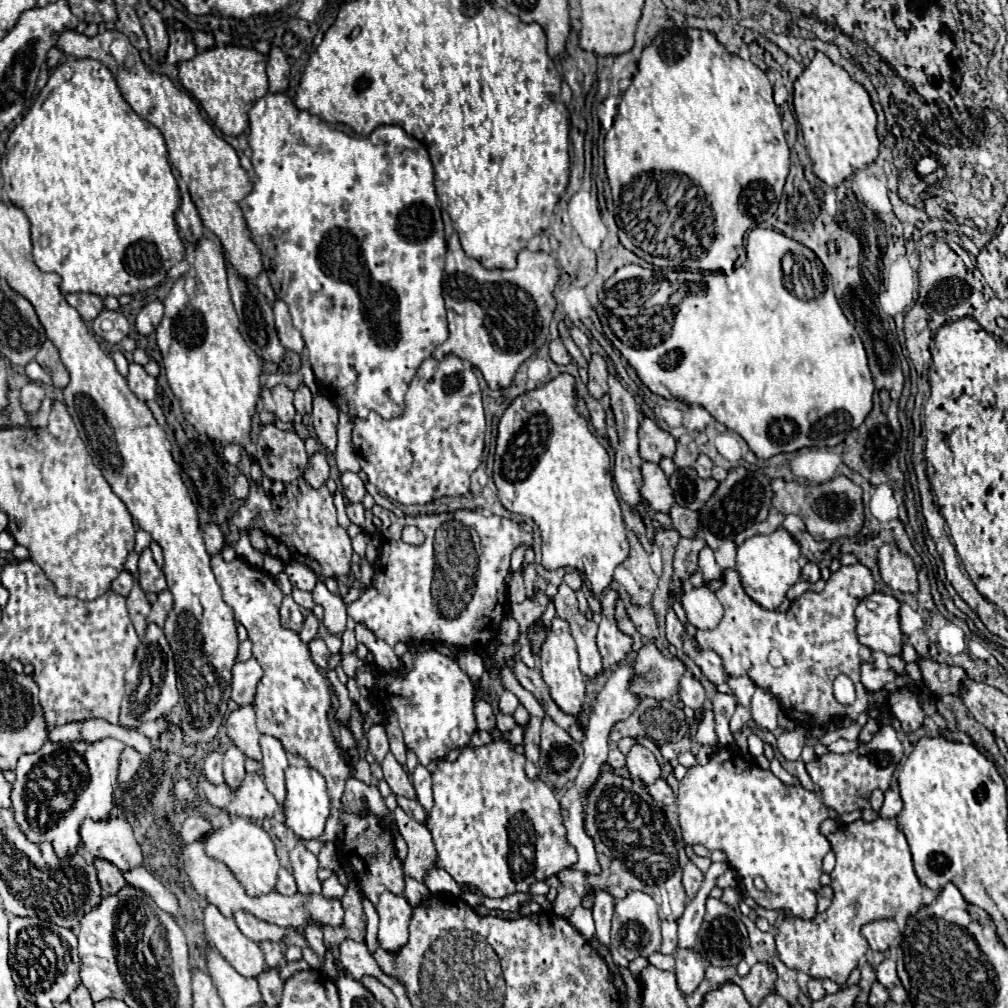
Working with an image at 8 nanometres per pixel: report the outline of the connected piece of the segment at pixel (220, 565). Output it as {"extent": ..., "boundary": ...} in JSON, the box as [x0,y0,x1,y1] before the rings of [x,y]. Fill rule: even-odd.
{"extent":[210,554,352,808],"boundary":[[[212,554],[210,562],[216,582],[222,588],[224,602],[234,610],[236,624],[242,624],[248,630],[248,638],[252,642],[252,656],[264,668],[264,676],[260,678],[254,698],[258,730],[284,742],[286,752],[308,760],[308,764],[326,778],[332,806],[342,808],[340,798],[344,792],[344,784],[352,776],[352,772],[330,732],[330,688],[326,678],[312,662],[308,646],[298,638],[296,632],[280,626],[278,610],[284,598],[282,590],[278,588],[274,578],[270,578],[258,568],[252,568],[240,558],[224,562],[222,554]]]}

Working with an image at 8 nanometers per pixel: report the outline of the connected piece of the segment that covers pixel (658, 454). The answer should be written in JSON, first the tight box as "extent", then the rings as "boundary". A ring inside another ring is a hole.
{"extent":[640,418,676,462],"boundary":[[[644,418],[640,422],[640,456],[648,462],[660,462],[666,456],[672,456],[676,452],[676,442],[670,436],[670,432],[658,428],[658,424],[650,418]]]}

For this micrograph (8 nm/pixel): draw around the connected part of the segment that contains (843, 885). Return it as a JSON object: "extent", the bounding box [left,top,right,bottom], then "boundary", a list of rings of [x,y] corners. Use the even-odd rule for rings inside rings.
{"extent":[776,818,922,984],"boundary":[[[878,818],[874,822],[866,820],[856,820],[852,824],[840,826],[834,834],[828,836],[832,850],[836,854],[836,866],[832,870],[832,890],[834,890],[834,900],[832,904],[818,914],[812,920],[794,920],[794,918],[784,918],[778,934],[776,934],[776,948],[780,954],[780,960],[794,970],[802,970],[810,974],[812,978],[830,978],[836,984],[844,984],[850,972],[858,966],[860,958],[866,956],[868,942],[860,934],[860,926],[876,920],[876,918],[894,918],[896,912],[904,914],[908,918],[922,906],[922,884],[918,876],[914,874],[912,868],[912,856],[908,842],[902,834],[902,830],[896,824],[896,818]]]}

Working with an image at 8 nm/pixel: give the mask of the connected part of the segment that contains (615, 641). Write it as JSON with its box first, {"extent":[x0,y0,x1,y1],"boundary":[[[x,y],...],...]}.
{"extent":[598,590,632,668],"boundary":[[[608,590],[602,598],[602,620],[598,626],[598,650],[602,654],[604,668],[616,666],[620,660],[626,658],[626,654],[632,648],[632,638],[622,634],[614,620],[614,604],[618,600],[618,594],[614,590]]]}

